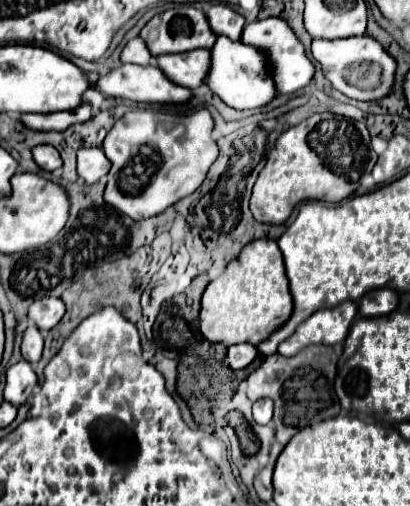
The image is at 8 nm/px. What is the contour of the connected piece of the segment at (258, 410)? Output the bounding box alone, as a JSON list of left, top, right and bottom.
[253,399,273,425]

